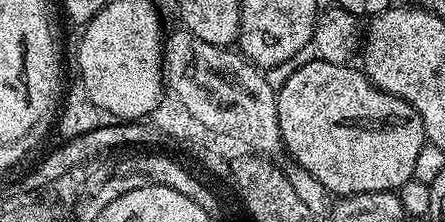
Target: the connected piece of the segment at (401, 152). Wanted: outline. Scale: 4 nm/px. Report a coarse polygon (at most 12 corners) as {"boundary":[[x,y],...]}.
{"boundary":[[315,60],[276,90],[284,152],[329,193],[410,184],[407,102]]}

